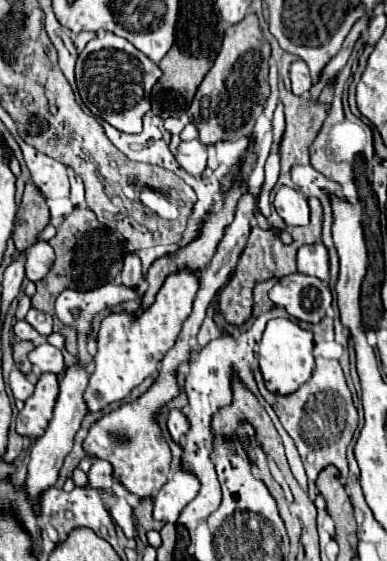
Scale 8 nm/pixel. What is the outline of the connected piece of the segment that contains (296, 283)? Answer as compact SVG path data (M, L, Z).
M292 273L276 281L270 299L284 307L294 319L318 323L332 303L332 293L324 281L302 273Z

